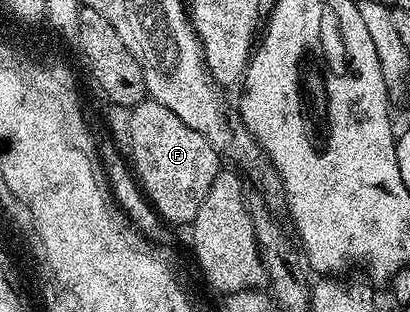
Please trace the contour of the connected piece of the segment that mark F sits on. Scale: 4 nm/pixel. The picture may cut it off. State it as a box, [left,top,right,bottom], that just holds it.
[128,99,220,226]

